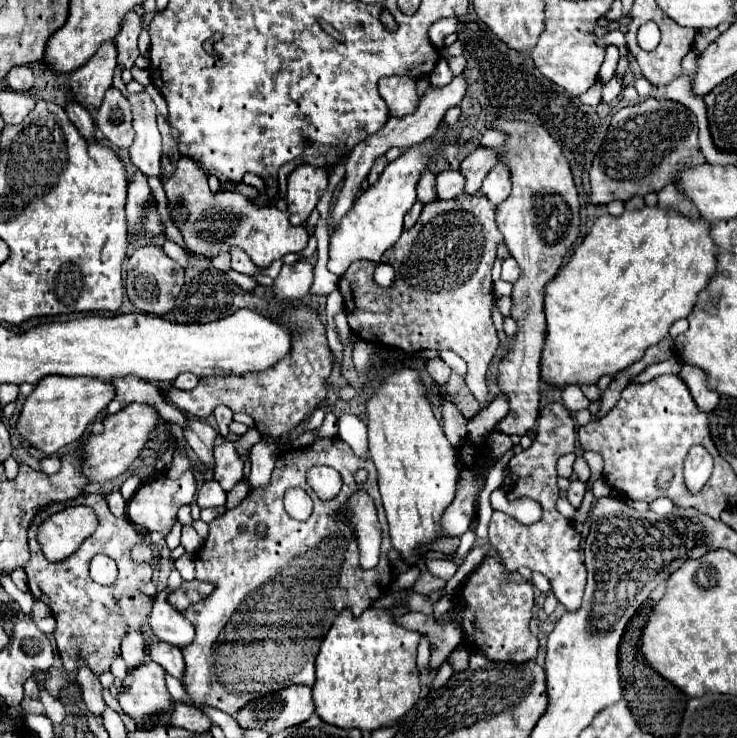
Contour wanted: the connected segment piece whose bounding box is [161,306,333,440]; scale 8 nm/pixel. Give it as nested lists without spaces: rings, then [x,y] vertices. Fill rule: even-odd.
[[[307,306],[293,308],[293,312],[287,316],[287,324],[295,332],[293,348],[289,356],[283,358],[277,366],[265,372],[255,372],[245,376],[201,378],[197,388],[189,392],[167,386],[161,394],[167,396],[171,404],[175,404],[179,410],[185,410],[187,414],[201,420],[205,420],[219,404],[225,404],[233,412],[249,414],[255,420],[257,428],[261,428],[261,432],[269,436],[275,436],[275,440],[285,438],[319,406],[319,402],[323,402],[327,394],[325,380],[331,374],[331,358],[333,358],[325,336],[325,326],[321,324],[315,310]]]

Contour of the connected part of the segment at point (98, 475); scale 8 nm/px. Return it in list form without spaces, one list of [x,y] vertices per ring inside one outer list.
[[[129,404],[121,412],[113,416],[103,418],[103,432],[101,434],[89,434],[81,440],[81,474],[89,482],[105,482],[113,480],[119,474],[123,474],[131,462],[139,456],[145,442],[149,440],[149,434],[153,432],[155,424],[159,420],[159,414],[155,408],[147,404]]]

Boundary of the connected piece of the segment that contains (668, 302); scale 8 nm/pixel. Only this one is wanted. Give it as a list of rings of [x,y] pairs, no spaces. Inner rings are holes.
[[[645,206],[639,212],[625,210],[619,218],[611,214],[597,218],[569,262],[543,288],[547,332],[541,356],[541,380],[563,390],[567,386],[597,384],[601,376],[629,368],[643,358],[649,346],[669,336],[669,326],[675,320],[689,316],[697,294],[715,274],[715,268],[715,246],[709,238],[709,224],[703,218],[691,222],[679,212],[659,206]]]

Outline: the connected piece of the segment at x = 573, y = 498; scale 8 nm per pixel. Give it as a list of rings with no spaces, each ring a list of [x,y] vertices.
[[[579,480],[577,482],[571,482],[569,484],[569,490],[567,490],[567,498],[573,504],[573,508],[579,508],[581,506],[583,496],[585,496],[585,484],[579,482]]]

